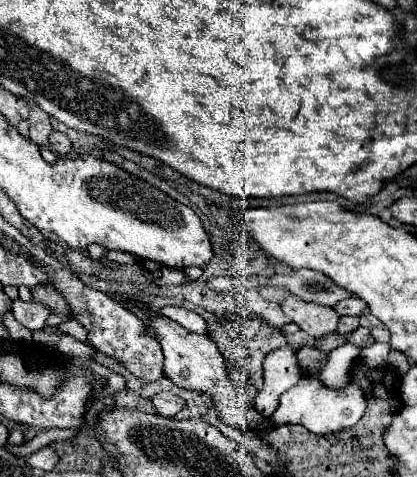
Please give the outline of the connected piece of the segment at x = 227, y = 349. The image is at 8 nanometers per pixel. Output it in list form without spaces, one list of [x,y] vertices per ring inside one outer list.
[[[232,314],[230,316],[224,316],[224,324],[218,324],[214,320],[208,320],[208,334],[210,338],[216,342],[216,346],[220,348],[220,352],[224,354],[226,360],[230,362],[240,362],[240,366],[246,366],[246,364],[254,364],[252,372],[250,372],[250,382],[256,386],[256,390],[260,390],[260,382],[258,382],[258,370],[260,370],[260,364],[264,360],[264,356],[274,350],[274,346],[286,346],[286,338],[282,332],[278,332],[276,328],[260,322],[260,320],[252,320],[252,318],[246,318],[246,320],[232,320]]]

